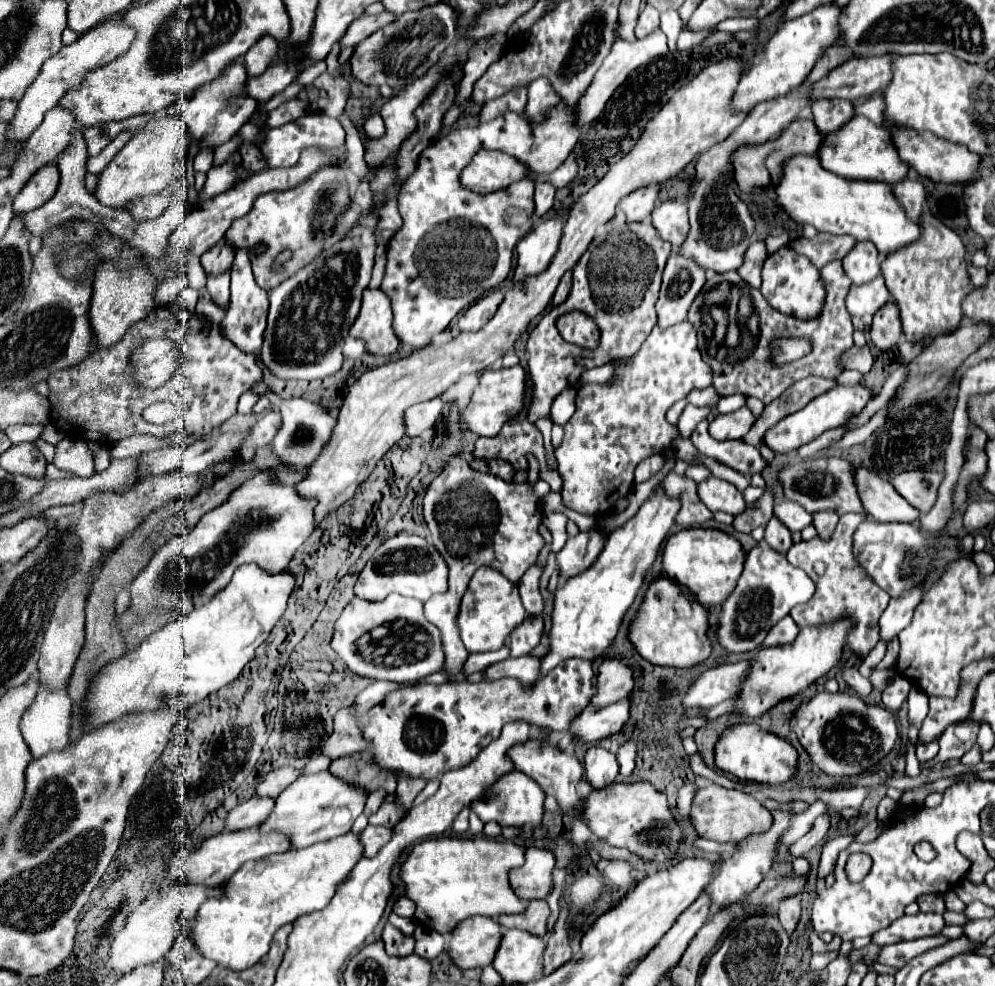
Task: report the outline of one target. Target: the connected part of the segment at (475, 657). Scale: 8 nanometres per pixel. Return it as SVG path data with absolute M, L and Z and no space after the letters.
M507 645L503 649L499 649L499 651L469 654L468 660L463 667L463 672L465 675L470 675L489 667L489 665L495 665L497 661L503 661L507 657L509 657L509 647Z

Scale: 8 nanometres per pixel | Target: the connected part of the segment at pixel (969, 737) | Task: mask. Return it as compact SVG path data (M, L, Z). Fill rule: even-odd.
M973 719L947 727L943 731L943 735L939 737L939 747L941 747L939 755L930 761L920 763L921 771L930 769L941 761L961 759L975 745L977 729L979 729L979 725Z

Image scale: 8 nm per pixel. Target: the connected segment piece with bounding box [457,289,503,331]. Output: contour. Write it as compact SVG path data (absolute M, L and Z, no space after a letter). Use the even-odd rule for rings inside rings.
M499 289L487 293L485 297L475 301L471 307L467 307L459 315L459 321L457 321L459 329L461 331L477 331L477 329L481 329L495 315L501 301L503 301L503 293Z

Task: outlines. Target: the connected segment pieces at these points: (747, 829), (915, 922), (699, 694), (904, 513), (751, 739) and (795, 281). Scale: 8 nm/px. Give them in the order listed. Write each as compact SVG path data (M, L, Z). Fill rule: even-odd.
M707 785L695 791L693 803L699 807L697 817L691 817L691 825L703 839L713 839L717 843L735 843L749 833L763 833L771 827L771 813L751 795L739 789L725 789L719 785Z
M915 913L915 915L903 915L893 925L877 931L873 935L873 943L883 947L897 941L909 941L917 937L931 937L939 935L945 927L945 919L939 913Z
M749 661L719 665L715 669L701 673L701 677L689 689L685 697L685 705L687 707L715 707L717 703L733 697L733 693L737 693L737 685L741 685L743 681L745 665L749 665Z
M855 467L855 485L865 513L879 523L889 521L915 523L921 515L895 491L895 487L889 481L881 479L879 475L871 473L865 467Z
M739 723L725 727L715 745L715 765L741 781L755 781L767 785L783 783L795 775L795 761L797 751L791 747L789 741L763 731L755 723Z
M783 247L767 257L767 261L763 265L761 295L779 313L797 317L801 321L821 315L821 311L825 307L825 283L821 279L819 269L813 269L813 263L807 257L793 253L793 249L789 249L789 247Z

